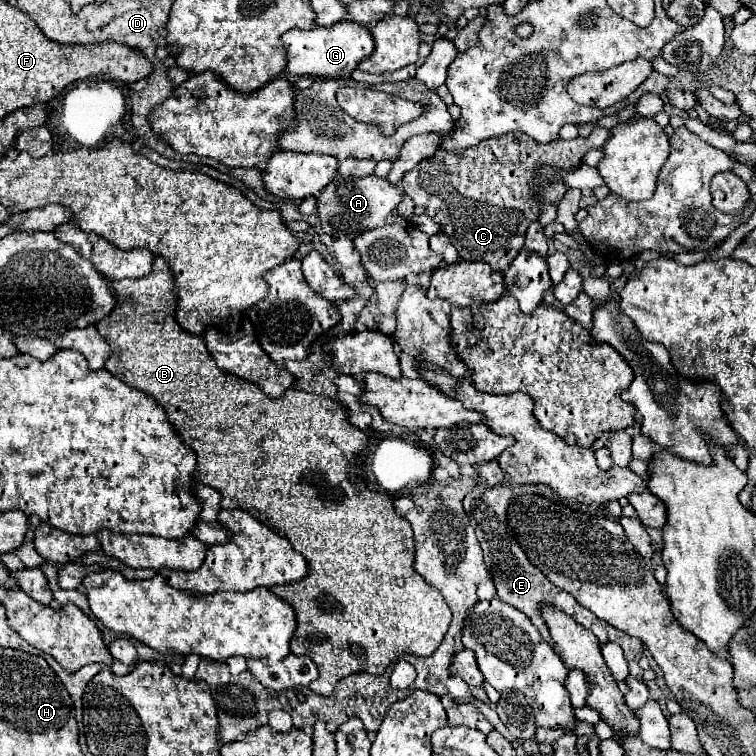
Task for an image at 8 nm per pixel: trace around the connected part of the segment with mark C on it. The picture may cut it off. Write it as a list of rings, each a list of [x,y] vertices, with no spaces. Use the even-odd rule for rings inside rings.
[[[594,128],[588,138],[574,138],[574,140],[556,140],[550,144],[540,144],[532,140],[530,136],[522,132],[508,132],[498,138],[482,140],[478,146],[468,148],[464,152],[446,152],[444,148],[438,148],[434,156],[424,158],[420,164],[416,164],[414,170],[406,172],[402,178],[402,188],[404,192],[412,198],[416,206],[424,206],[426,214],[440,226],[440,232],[450,238],[450,244],[458,250],[462,260],[478,260],[490,264],[494,272],[504,272],[510,262],[518,256],[520,248],[524,246],[524,234],[530,222],[534,222],[540,216],[542,204],[552,204],[558,206],[562,196],[566,194],[568,186],[562,182],[562,176],[554,174],[548,180],[548,188],[538,196],[532,190],[532,182],[538,176],[540,166],[554,166],[558,172],[574,170],[576,164],[582,160],[582,156],[588,150],[602,148],[608,138],[606,128]]]

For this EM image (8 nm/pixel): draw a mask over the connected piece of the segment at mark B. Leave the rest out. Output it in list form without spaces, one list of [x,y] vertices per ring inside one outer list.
[[[162,256],[154,258],[154,266],[152,272],[144,278],[138,280],[116,280],[110,284],[110,290],[116,298],[116,306],[114,312],[110,312],[110,316],[106,316],[106,320],[100,320],[98,324],[94,324],[94,328],[104,336],[104,340],[110,344],[110,358],[106,360],[104,368],[110,370],[112,376],[120,378],[124,384],[142,390],[144,394],[152,396],[158,406],[164,408],[170,424],[174,426],[174,430],[178,432],[178,436],[184,440],[184,444],[190,444],[190,448],[196,452],[198,458],[198,468],[194,474],[196,482],[208,484],[210,488],[218,490],[222,494],[222,508],[226,510],[246,510],[250,515],[258,521],[268,520],[270,528],[276,530],[278,534],[282,534],[284,538],[290,540],[292,548],[296,552],[300,552],[306,562],[308,562],[308,576],[304,576],[298,582],[290,582],[286,586],[270,586],[270,592],[274,592],[276,596],[280,596],[284,602],[288,602],[296,614],[296,632],[290,640],[290,652],[292,654],[306,654],[314,660],[316,668],[318,668],[318,678],[310,684],[310,690],[316,694],[332,694],[334,686],[338,680],[342,680],[344,676],[350,676],[350,672],[368,672],[368,674],[382,674],[392,662],[396,662],[402,654],[414,654],[414,656],[432,656],[436,652],[436,648],[440,646],[448,624],[450,624],[450,608],[444,602],[444,598],[440,596],[440,592],[432,586],[426,584],[426,580],[414,572],[412,564],[414,564],[414,536],[412,536],[412,526],[394,512],[394,504],[392,498],[388,494],[380,494],[380,492],[372,492],[366,486],[366,480],[362,478],[362,468],[360,464],[354,464],[356,458],[364,452],[366,444],[368,444],[368,436],[354,428],[348,422],[348,414],[344,410],[344,406],[332,398],[326,396],[318,396],[318,394],[306,394],[294,388],[288,388],[288,392],[280,398],[268,398],[256,384],[250,384],[248,380],[242,380],[238,376],[228,376],[226,372],[222,372],[214,360],[210,358],[208,350],[206,350],[206,342],[200,336],[190,336],[188,332],[182,332],[180,324],[176,322],[174,316],[174,276],[172,270],[168,268],[168,262]]]

